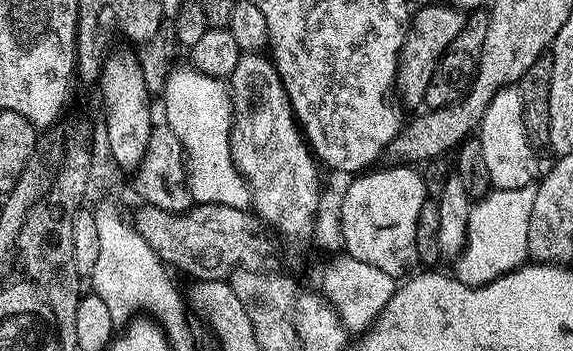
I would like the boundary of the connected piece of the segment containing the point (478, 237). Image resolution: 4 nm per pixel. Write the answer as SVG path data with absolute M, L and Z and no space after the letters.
M530 184L512 189L492 188L472 204L467 224L467 242L458 257L479 265L479 282L482 285L519 268L528 260L529 215L533 215L534 198L535 185Z

